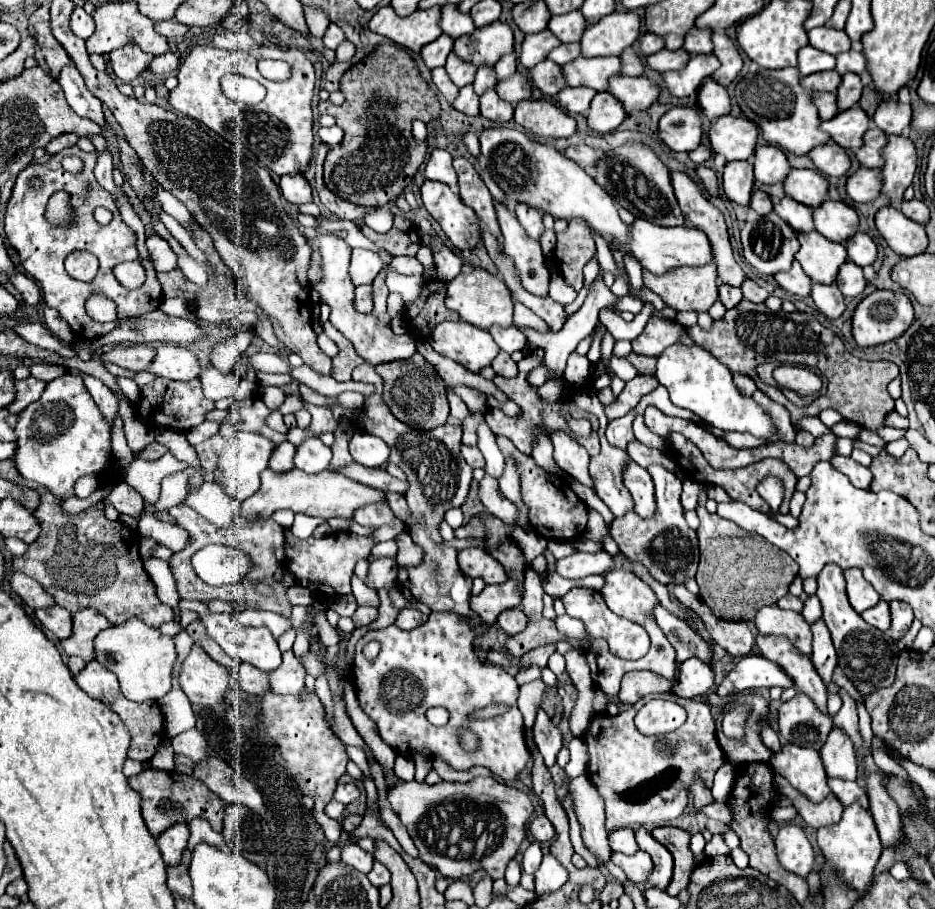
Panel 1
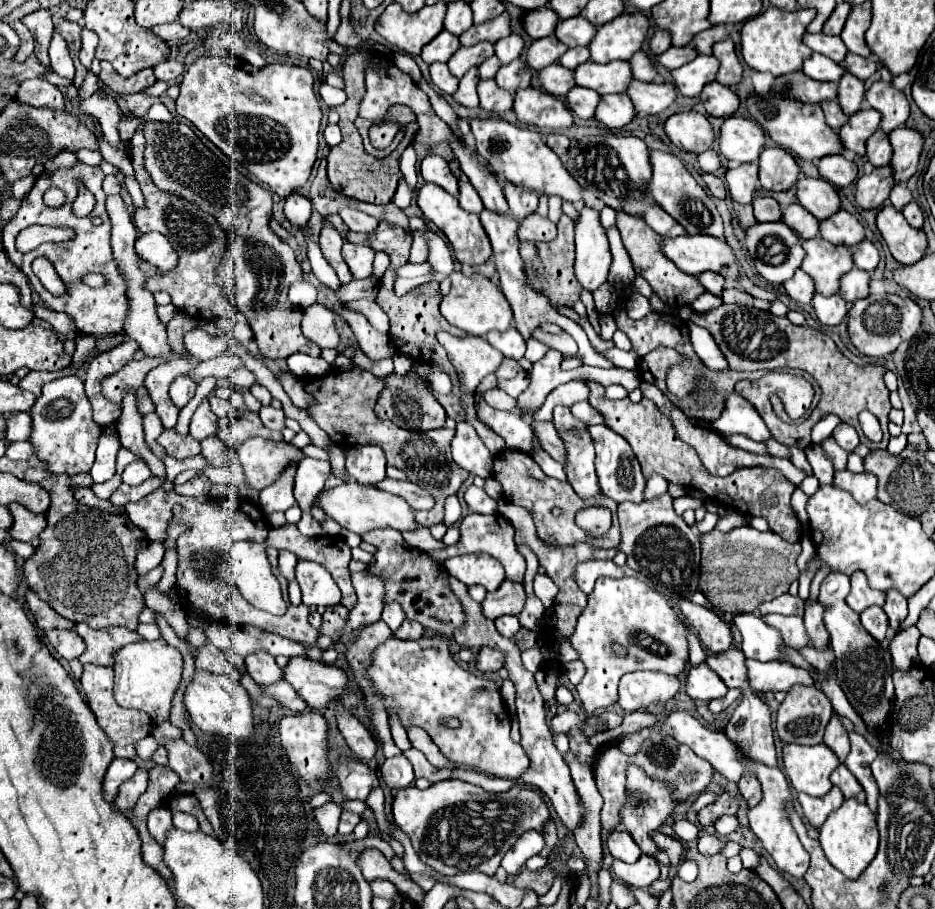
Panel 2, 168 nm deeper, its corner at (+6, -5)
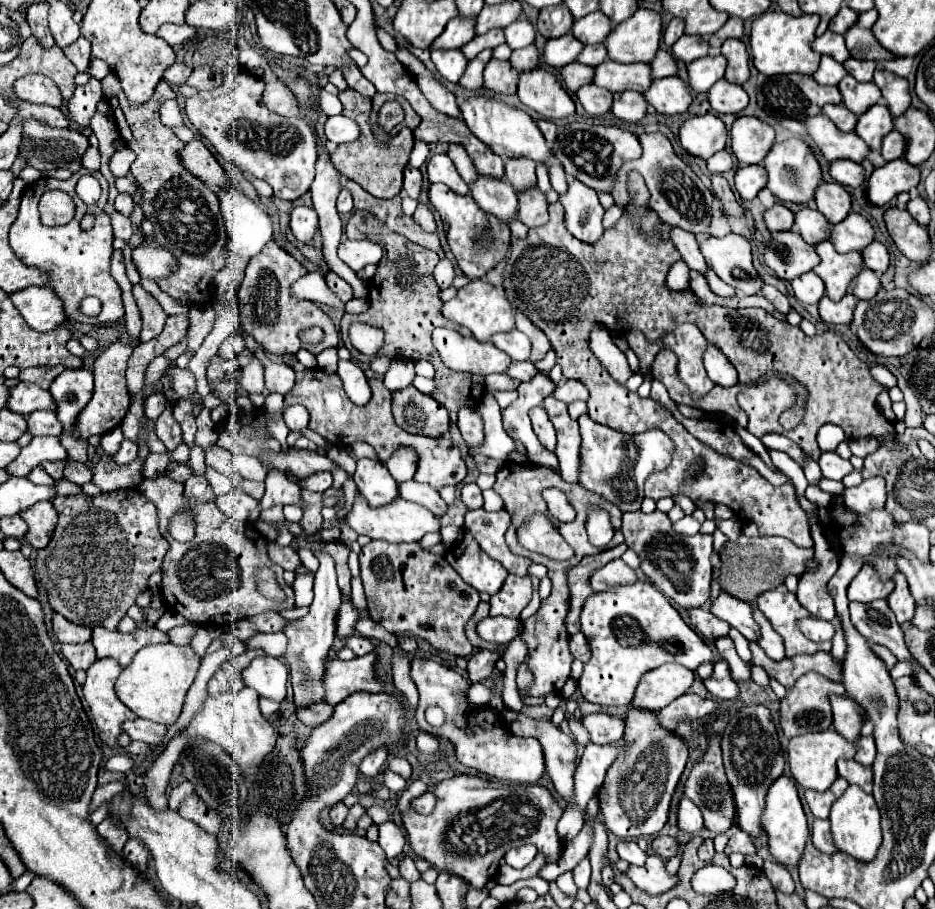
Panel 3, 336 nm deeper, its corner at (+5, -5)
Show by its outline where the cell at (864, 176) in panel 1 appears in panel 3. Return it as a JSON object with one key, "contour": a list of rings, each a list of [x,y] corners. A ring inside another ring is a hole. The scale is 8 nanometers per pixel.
{"contour":[[[903,158],[891,160],[889,164],[875,168],[867,180],[867,198],[875,206],[889,204],[901,192],[909,192],[919,184],[919,166],[911,166]]]}

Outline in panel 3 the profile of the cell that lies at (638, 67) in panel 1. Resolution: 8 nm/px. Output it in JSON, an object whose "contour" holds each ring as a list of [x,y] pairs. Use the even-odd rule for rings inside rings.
{"contour":[[[659,50],[657,56],[653,58],[651,66],[651,74],[653,78],[667,78],[667,76],[675,76],[677,66],[675,66],[675,58],[671,56],[671,52],[667,50]]]}

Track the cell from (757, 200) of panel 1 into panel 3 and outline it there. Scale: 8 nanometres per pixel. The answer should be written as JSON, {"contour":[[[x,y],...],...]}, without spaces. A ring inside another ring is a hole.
{"contour":[[[777,202],[773,208],[769,208],[763,218],[765,218],[769,232],[791,230],[791,226],[793,226],[793,212],[789,208],[785,208],[781,202]]]}

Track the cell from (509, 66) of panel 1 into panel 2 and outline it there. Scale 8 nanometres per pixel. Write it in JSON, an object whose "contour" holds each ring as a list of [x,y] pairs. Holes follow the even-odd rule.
{"contour":[[[514,32],[506,38],[500,38],[500,42],[496,42],[496,56],[500,58],[502,64],[508,64],[514,58],[522,56],[522,50],[524,50],[524,38]]]}

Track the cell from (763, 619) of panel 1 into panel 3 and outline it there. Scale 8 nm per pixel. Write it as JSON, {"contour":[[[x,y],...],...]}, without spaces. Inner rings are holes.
{"contour":[[[805,618],[799,622],[799,630],[813,642],[823,642],[831,640],[835,634],[835,628],[827,620],[817,620],[817,618]]]}

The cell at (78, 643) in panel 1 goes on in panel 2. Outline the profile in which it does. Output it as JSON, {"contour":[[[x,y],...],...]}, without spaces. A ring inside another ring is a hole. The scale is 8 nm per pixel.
{"contour":[[[84,622],[76,624],[74,628],[86,642],[86,652],[80,656],[82,664],[94,662],[100,666],[112,666],[114,664],[114,652],[124,648],[126,644],[144,640],[138,632],[128,628],[108,628],[108,630],[92,630],[90,626],[84,626]]]}

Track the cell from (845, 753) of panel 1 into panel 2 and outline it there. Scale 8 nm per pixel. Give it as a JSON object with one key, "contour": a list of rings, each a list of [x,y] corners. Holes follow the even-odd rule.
{"contour":[[[834,714],[832,720],[828,722],[824,742],[826,742],[826,746],[830,746],[836,752],[840,762],[844,762],[844,756],[848,756],[848,750],[850,750],[850,742],[848,742],[848,732],[842,726],[842,720],[838,714]]]}

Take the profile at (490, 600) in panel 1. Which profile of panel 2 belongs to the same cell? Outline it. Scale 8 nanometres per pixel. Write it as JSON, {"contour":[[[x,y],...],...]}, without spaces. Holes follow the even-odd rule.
{"contour":[[[504,582],[500,584],[498,590],[486,594],[482,602],[482,612],[490,620],[496,620],[504,614],[518,616],[520,610],[524,608],[524,602],[526,602],[524,586],[518,582]]]}

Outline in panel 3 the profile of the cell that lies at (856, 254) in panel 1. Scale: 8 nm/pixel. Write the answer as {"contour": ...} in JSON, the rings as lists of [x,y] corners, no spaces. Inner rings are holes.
{"contour":[[[877,240],[871,242],[871,244],[861,252],[861,256],[863,256],[865,266],[867,266],[869,270],[877,272],[877,274],[883,274],[883,272],[887,270],[887,266],[889,266],[887,248],[885,248],[881,242],[877,242]]]}

